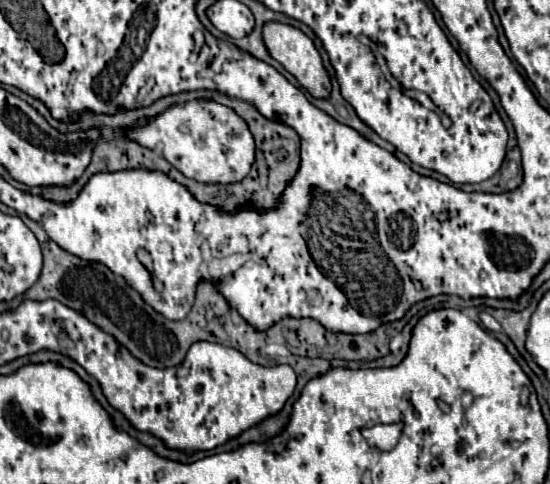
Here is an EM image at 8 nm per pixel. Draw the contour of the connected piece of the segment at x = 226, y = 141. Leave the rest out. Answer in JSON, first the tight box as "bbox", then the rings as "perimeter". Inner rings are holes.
{"bbox":[129,99,255,183],"perimeter":[[[207,99],[173,105],[145,125],[133,127],[129,137],[149,149],[163,143],[165,159],[185,177],[201,183],[237,183],[247,177],[255,161],[255,141],[247,123],[233,109]]]}

